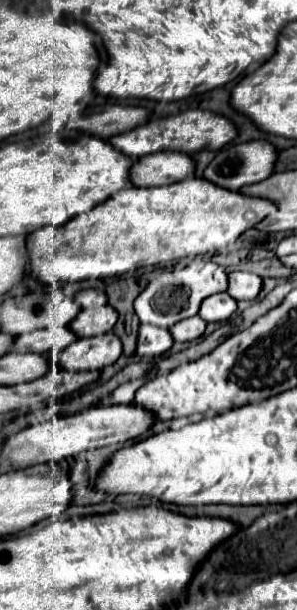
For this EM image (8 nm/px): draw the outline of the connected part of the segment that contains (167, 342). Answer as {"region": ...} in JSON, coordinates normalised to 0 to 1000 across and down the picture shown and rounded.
{"region":[[[475,531],[468,551],[461,551],[468,584],[502,584],[502,587],[549,584],[582,567],[582,554],[569,541],[572,538],[515,538],[515,534]]]}

